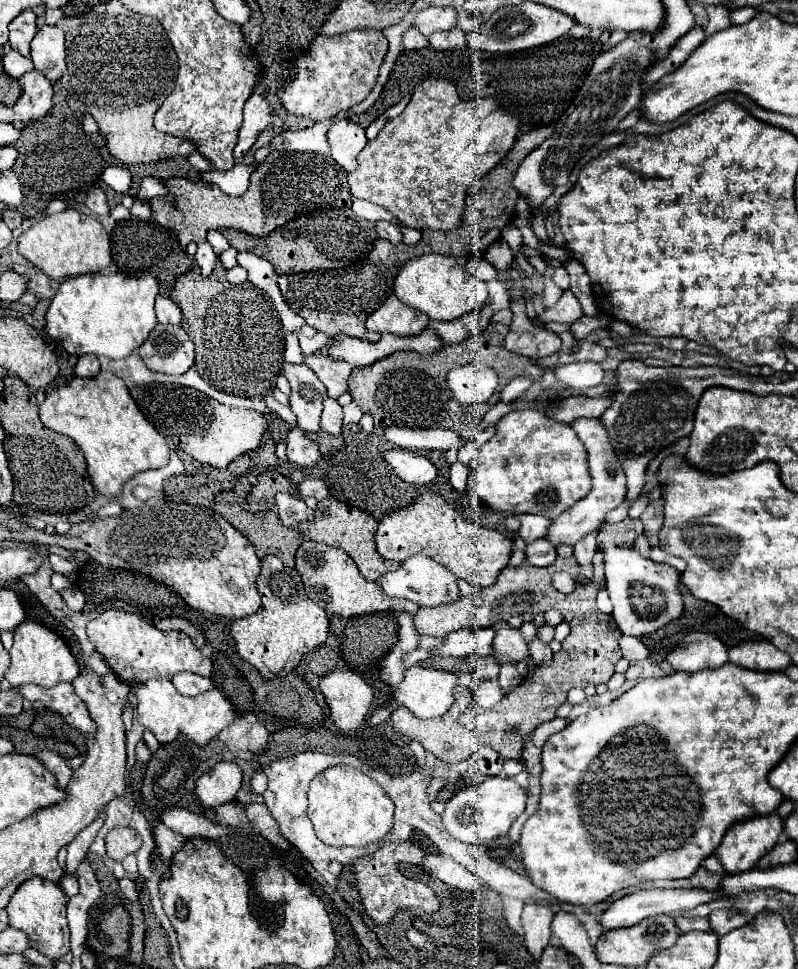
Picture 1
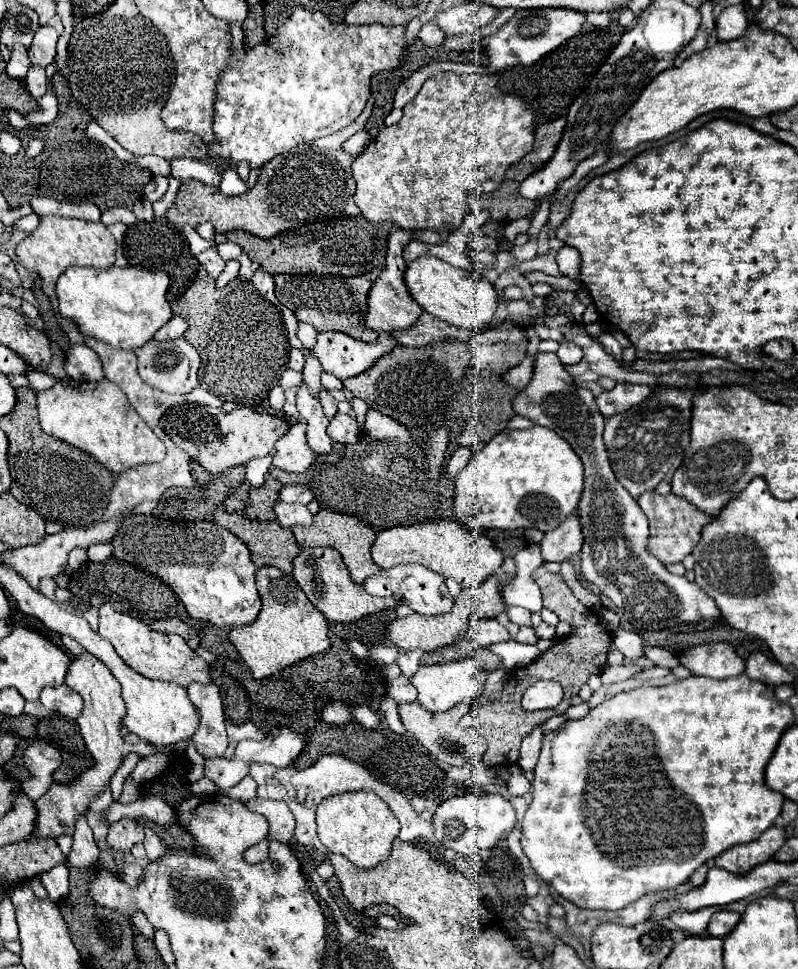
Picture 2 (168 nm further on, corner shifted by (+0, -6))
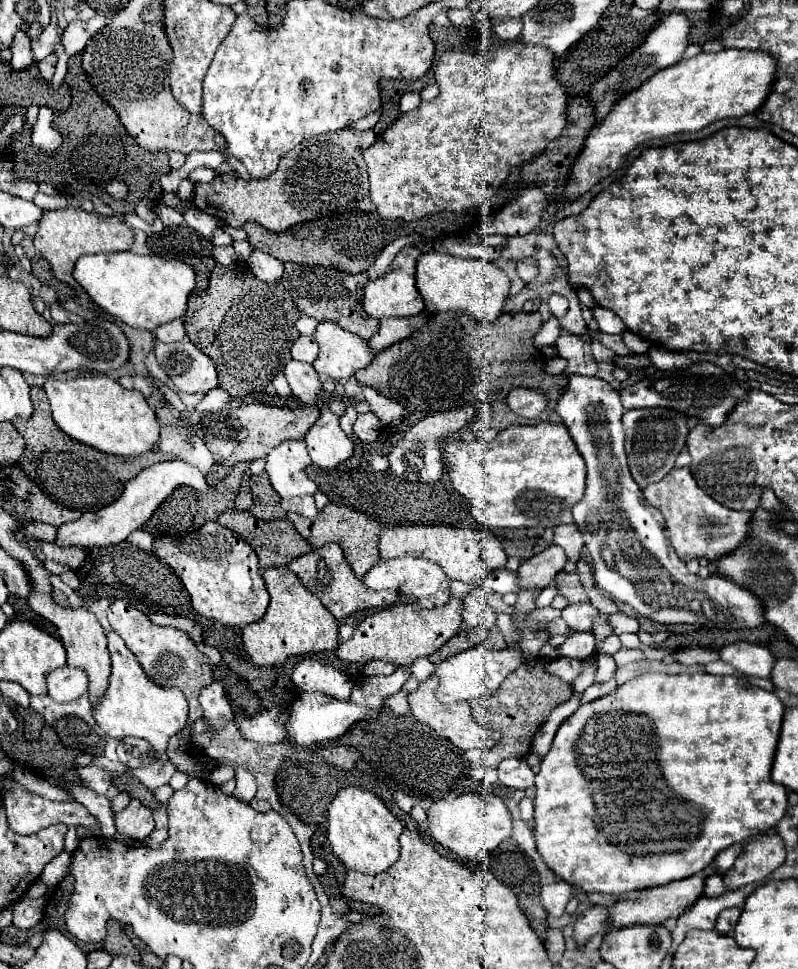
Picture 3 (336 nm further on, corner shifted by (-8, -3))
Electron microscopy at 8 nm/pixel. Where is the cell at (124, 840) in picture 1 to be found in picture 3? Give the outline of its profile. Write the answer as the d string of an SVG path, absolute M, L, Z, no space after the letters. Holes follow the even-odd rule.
M132 800L126 810L116 814L116 830L132 840L144 840L154 830L152 810Z

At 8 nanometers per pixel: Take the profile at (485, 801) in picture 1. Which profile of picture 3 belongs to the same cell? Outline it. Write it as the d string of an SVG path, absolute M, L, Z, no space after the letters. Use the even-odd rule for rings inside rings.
M462 794L454 800L438 800L428 808L428 828L432 838L460 858L476 858L482 852L496 850L512 834L512 812L498 796Z

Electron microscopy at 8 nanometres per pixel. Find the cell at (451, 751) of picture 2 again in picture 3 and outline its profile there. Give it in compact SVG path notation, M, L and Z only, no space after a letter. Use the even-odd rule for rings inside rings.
M432 676L426 682L422 682L418 686L418 690L414 694L408 696L408 704L410 704L410 712L412 716L420 722L430 726L440 738L444 738L446 742L450 742L454 748L458 750L472 750L472 748L480 748L480 750L490 750L498 740L500 740L500 732L490 730L486 726L480 726L474 722L472 718L472 708L470 708L470 700L462 700L466 702L458 702L458 704L442 704L436 698L436 688L438 678Z

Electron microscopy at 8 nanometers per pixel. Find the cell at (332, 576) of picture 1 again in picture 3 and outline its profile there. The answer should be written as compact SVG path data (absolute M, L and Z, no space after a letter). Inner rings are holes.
M326 544L318 550L312 550L310 554L304 554L300 558L296 558L292 562L292 572L298 574L298 578L302 580L302 584L322 600L322 604L338 618L346 618L352 612L358 610L366 610L366 608L388 608L392 604L398 602L398 594L392 590L382 590L382 592L374 592L368 590L362 580L358 580L350 568L350 564L344 558L344 552L338 544Z

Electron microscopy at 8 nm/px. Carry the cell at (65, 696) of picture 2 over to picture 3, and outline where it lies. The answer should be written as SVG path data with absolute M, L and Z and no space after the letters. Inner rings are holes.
M64 666L48 676L48 696L56 702L74 702L88 692L88 676L84 670Z

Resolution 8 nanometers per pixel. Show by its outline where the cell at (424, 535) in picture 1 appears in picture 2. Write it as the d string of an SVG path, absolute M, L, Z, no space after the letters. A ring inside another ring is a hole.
M450 519L398 525L378 531L378 537L372 545L372 559L382 569L400 563L420 563L436 573L442 573L444 579L454 579L462 587L476 587L492 573L496 573L504 561L502 553L488 537Z

